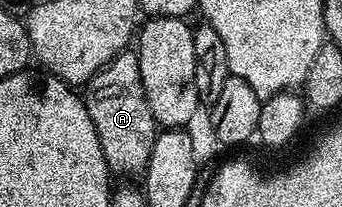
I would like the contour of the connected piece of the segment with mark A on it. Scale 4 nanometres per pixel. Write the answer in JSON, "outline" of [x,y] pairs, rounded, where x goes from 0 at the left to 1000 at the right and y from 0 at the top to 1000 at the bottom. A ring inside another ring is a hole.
{"outline":[[[371,237],[313,324],[295,324],[249,406],[246,493],[257,565],[269,565],[269,604],[281,604],[281,662],[292,662],[292,720],[304,720],[325,831],[336,850],[424,850],[427,802],[444,758],[444,700],[468,618],[427,483],[401,261]]]}

